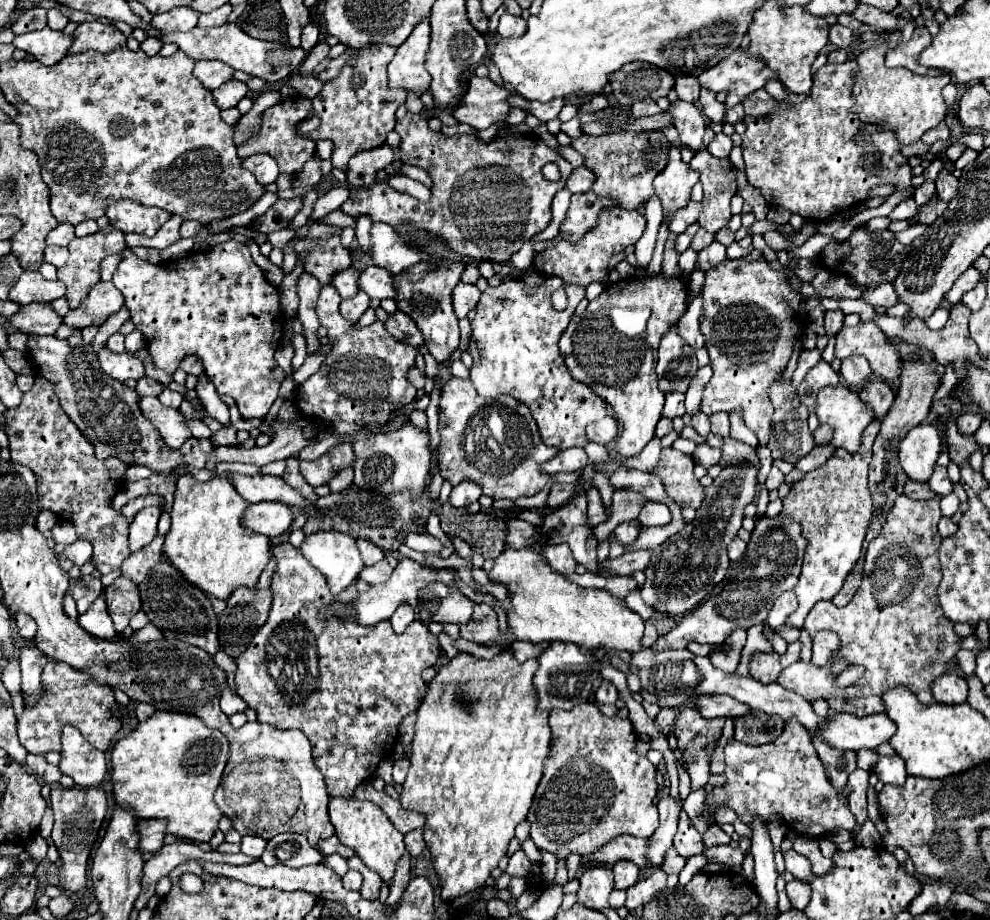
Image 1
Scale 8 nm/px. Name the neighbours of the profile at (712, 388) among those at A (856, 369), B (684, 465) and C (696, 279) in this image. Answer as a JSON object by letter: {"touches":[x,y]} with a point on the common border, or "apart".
{"A":"apart","B":"apart","C":{"touches":[704,282]}}

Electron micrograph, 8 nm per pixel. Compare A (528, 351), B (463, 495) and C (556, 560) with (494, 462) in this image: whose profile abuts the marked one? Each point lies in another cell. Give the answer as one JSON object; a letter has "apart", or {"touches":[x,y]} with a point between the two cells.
{"A":{"touches":[520,402]},"B":{"touches":[473,481]},"C":"apart"}

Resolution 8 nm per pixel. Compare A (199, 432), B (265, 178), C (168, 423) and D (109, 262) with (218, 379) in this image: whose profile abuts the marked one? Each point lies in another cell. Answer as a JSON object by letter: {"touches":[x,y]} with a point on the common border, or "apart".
{"A":"apart","B":"apart","C":"apart","D":{"touches":[116,267]}}

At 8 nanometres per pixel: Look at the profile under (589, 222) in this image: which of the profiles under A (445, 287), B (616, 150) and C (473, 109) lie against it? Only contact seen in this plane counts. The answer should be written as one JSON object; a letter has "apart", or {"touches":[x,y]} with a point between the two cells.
{"A":"apart","B":{"touches":[605,195]},"C":"apart"}

